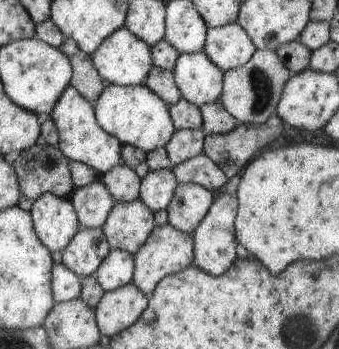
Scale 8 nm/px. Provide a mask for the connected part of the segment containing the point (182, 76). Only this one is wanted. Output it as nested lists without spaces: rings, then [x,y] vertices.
[[[203,50],[181,53],[172,71],[184,100],[199,108],[220,100],[225,72]]]

